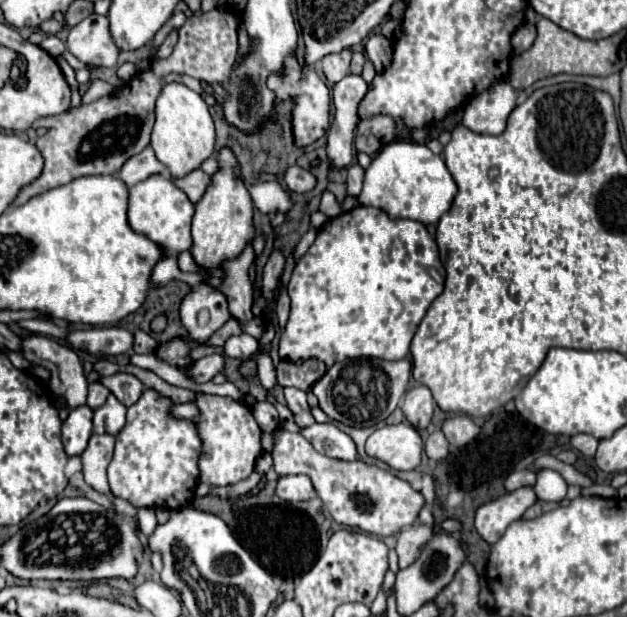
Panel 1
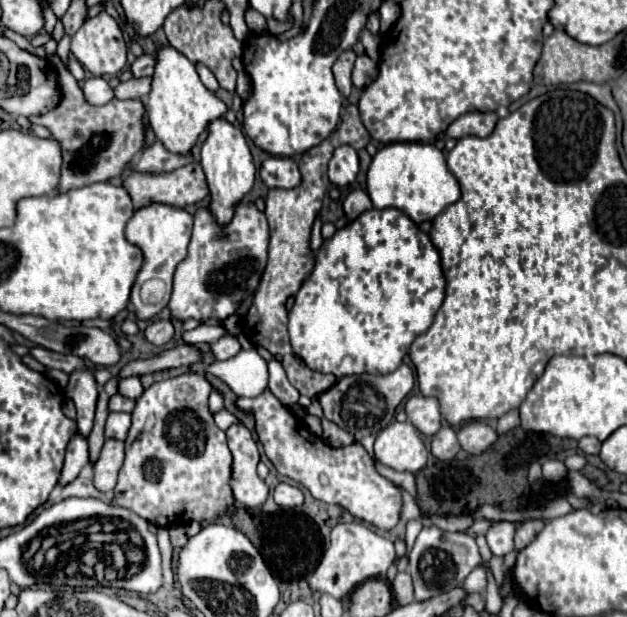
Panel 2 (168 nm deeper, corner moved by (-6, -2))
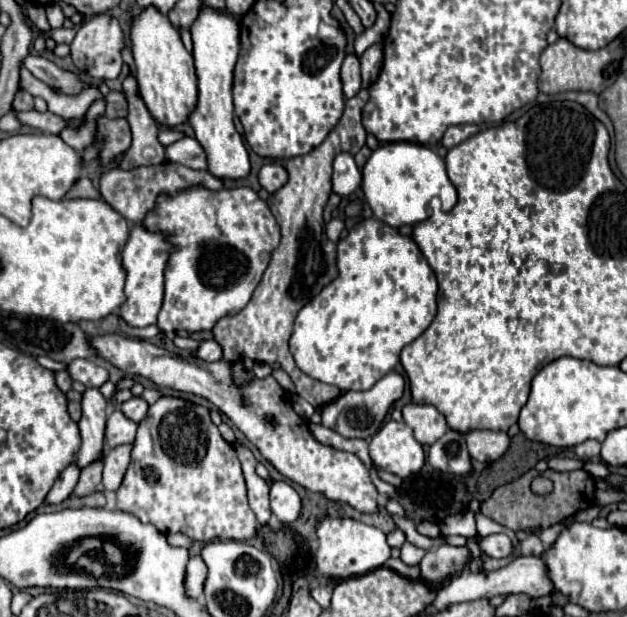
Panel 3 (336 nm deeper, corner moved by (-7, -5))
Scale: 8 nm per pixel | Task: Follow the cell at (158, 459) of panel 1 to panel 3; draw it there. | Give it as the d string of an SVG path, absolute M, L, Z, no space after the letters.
M169 395L149 405L145 419L139 423L129 469L121 487L117 489L117 509L135 513L143 523L155 525L165 535L183 533L193 541L203 543L215 537L223 541L245 541L255 537L259 527L251 507L247 505L247 489L235 449L221 437L217 425L209 417L209 409Z

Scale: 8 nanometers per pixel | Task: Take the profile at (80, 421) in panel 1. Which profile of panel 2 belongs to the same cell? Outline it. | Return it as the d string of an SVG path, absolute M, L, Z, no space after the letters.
M76 434L72 438L72 442L68 444L66 460L64 460L64 466L62 466L62 474L60 474L58 484L60 486L66 486L66 484L74 482L84 464L88 464L88 442L80 434Z

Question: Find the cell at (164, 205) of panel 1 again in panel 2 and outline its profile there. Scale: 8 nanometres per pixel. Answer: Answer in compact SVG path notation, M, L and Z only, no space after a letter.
M150 204L148 208L140 208L140 212L134 212L126 226L126 240L134 246L138 246L144 254L144 264L140 272L136 274L132 294L130 294L130 306L138 320L152 320L156 314L166 308L172 292L172 276L176 270L176 264L184 260L186 248L192 234L192 214L180 210L180 208L164 208L164 204Z

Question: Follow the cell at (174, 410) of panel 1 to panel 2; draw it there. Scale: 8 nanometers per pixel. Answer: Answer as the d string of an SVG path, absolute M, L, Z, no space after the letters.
M220 410L218 414L214 414L214 420L216 420L216 426L220 430L228 430L232 424L238 424L236 418L230 412L226 412L226 410Z

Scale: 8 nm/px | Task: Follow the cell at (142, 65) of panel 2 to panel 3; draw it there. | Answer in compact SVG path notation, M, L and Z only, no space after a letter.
M127 75L123 81L123 93L129 103L127 121L133 131L133 145L129 151L125 151L121 167L123 169L135 169L141 165L157 165L165 161L163 145L157 139L159 127L151 113L147 111L143 97L139 95L139 83L135 75Z

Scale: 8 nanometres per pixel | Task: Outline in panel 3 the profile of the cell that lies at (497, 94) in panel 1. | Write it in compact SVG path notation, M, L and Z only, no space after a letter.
M451 125L443 135L443 145L447 149L451 149L451 147L459 145L461 141L469 139L471 135L475 135L477 131L479 131L479 125Z

